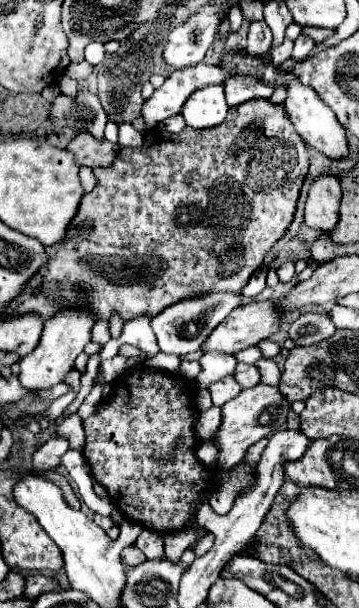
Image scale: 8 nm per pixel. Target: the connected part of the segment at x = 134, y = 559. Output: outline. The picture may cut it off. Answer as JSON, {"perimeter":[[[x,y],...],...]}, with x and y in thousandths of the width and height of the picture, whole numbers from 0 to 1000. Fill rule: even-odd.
{"perimeter":[[[362,896],[362,900],[351,900],[351,903],[340,906],[340,926],[345,926],[351,933],[390,929],[396,923],[407,923],[407,916],[401,916],[401,910],[396,910],[384,900]]]}

